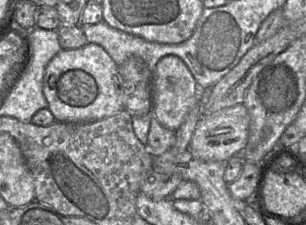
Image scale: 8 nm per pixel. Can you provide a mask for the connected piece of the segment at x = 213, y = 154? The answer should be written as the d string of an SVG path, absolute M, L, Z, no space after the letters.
M243 104L223 108L212 114L203 114L195 128L188 151L202 161L226 162L246 147L249 125L250 116Z

